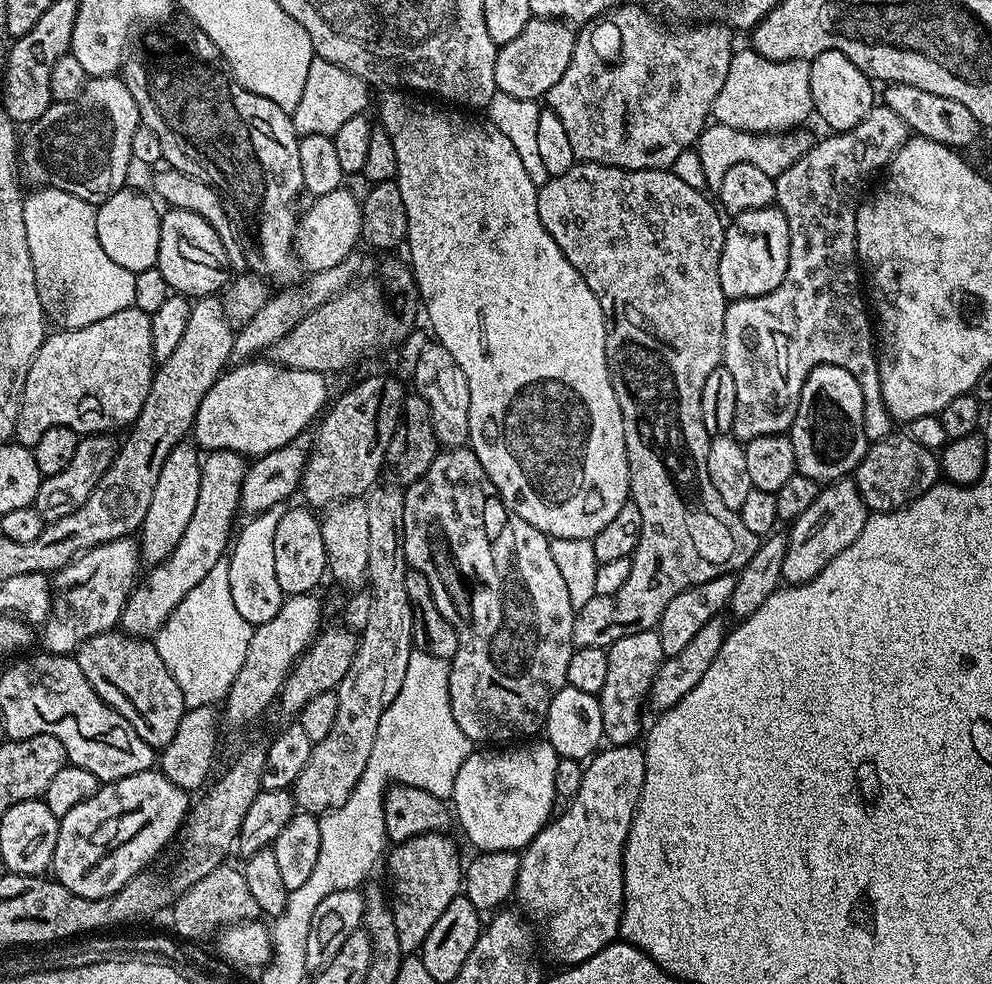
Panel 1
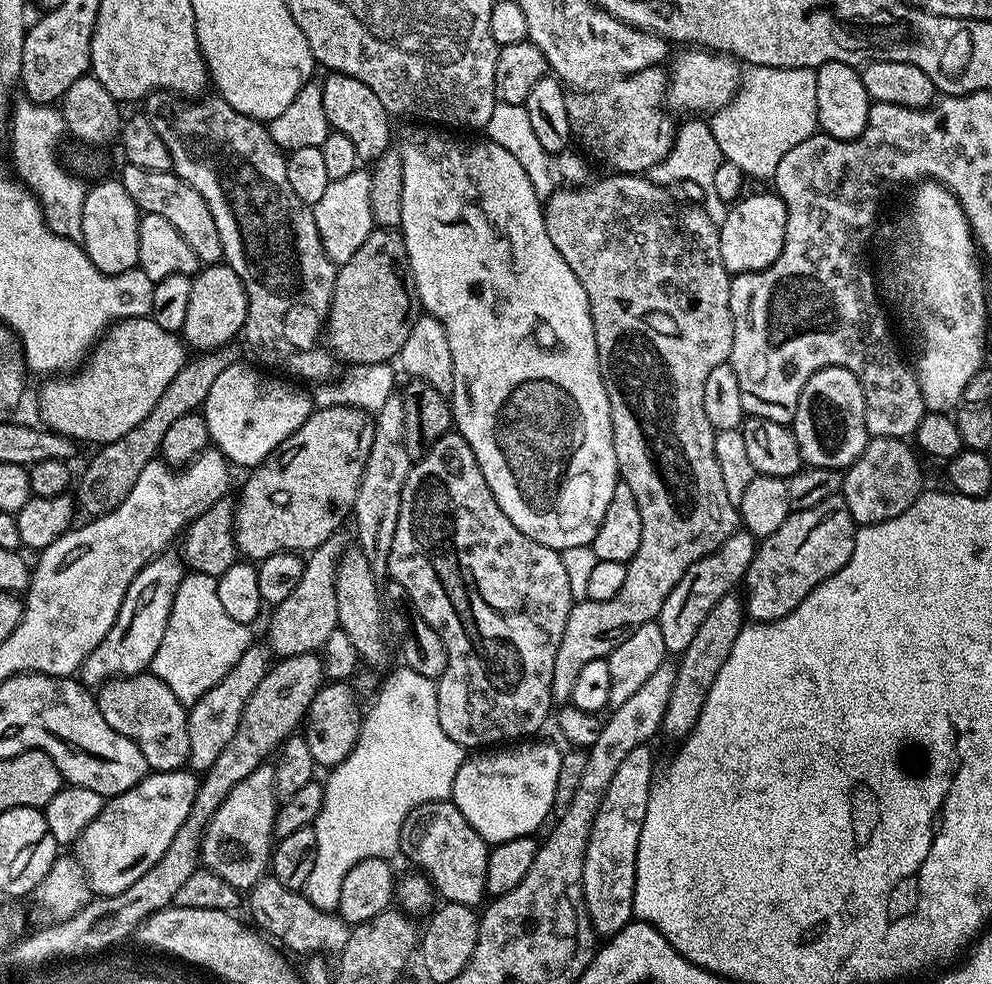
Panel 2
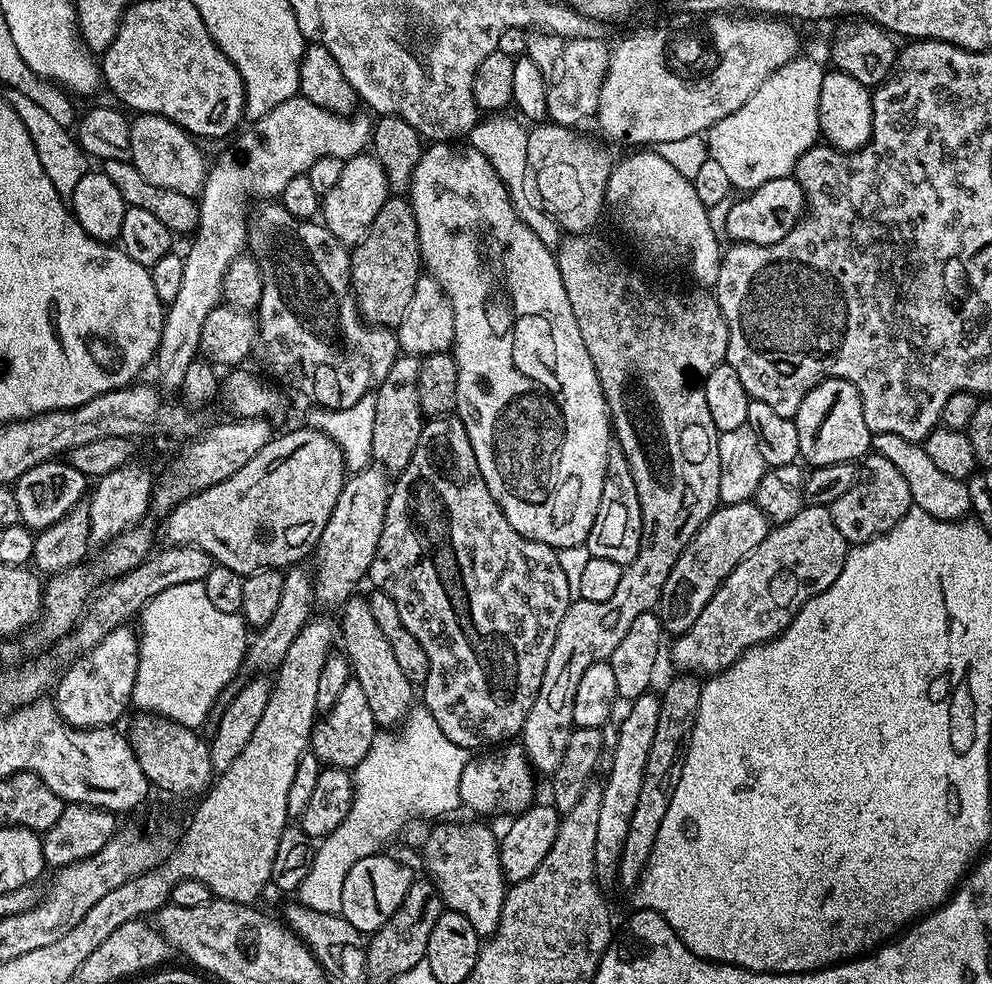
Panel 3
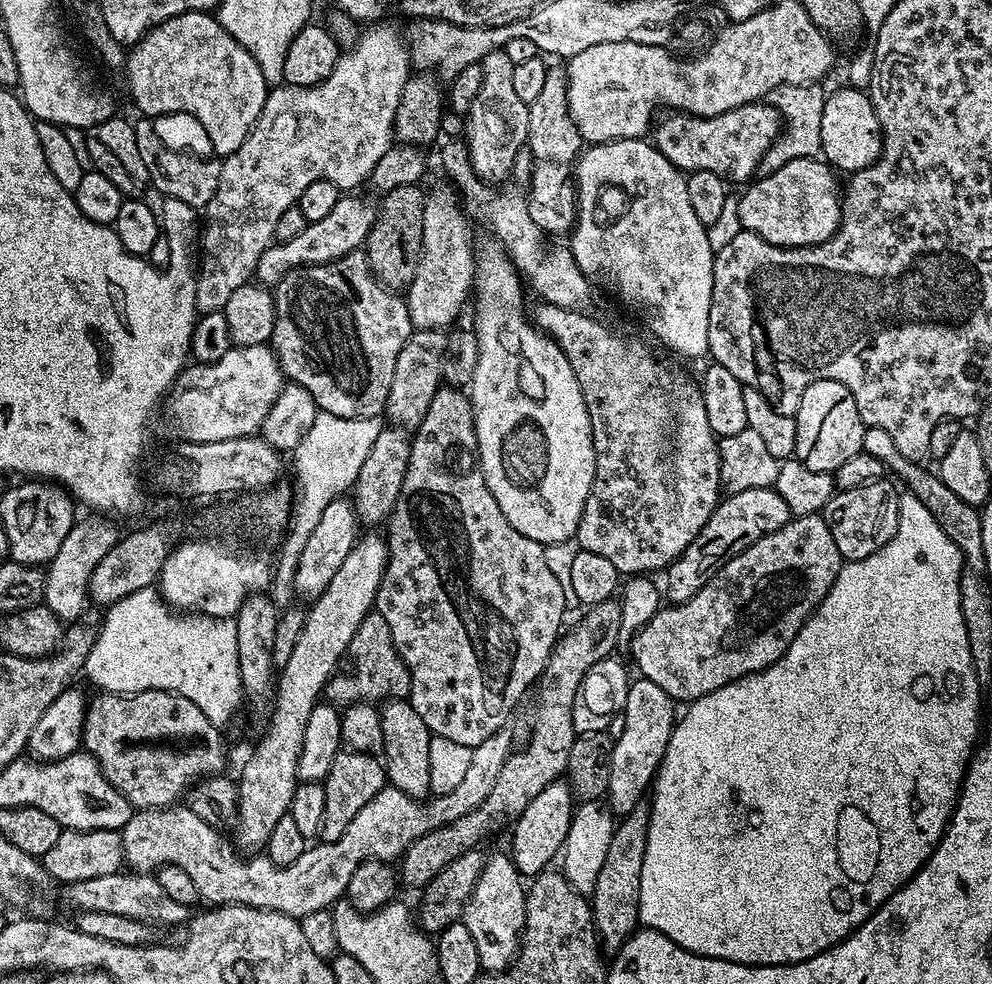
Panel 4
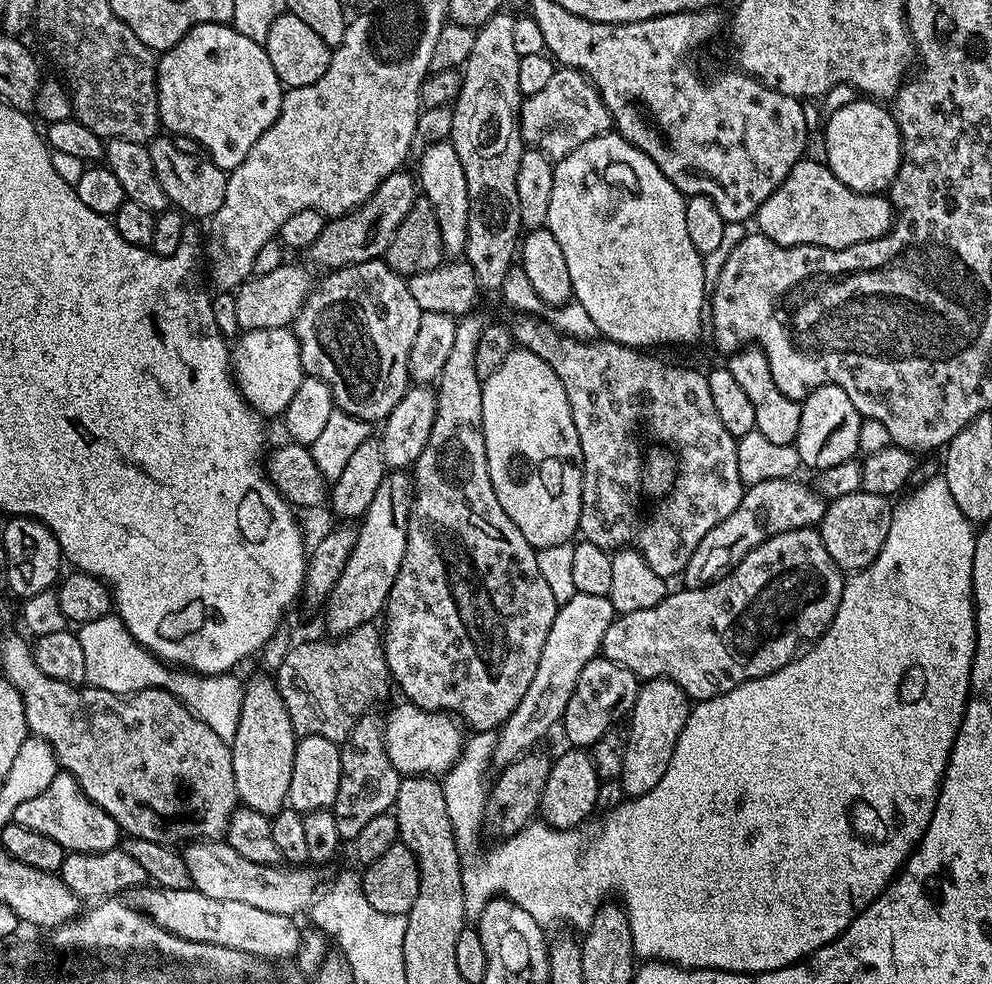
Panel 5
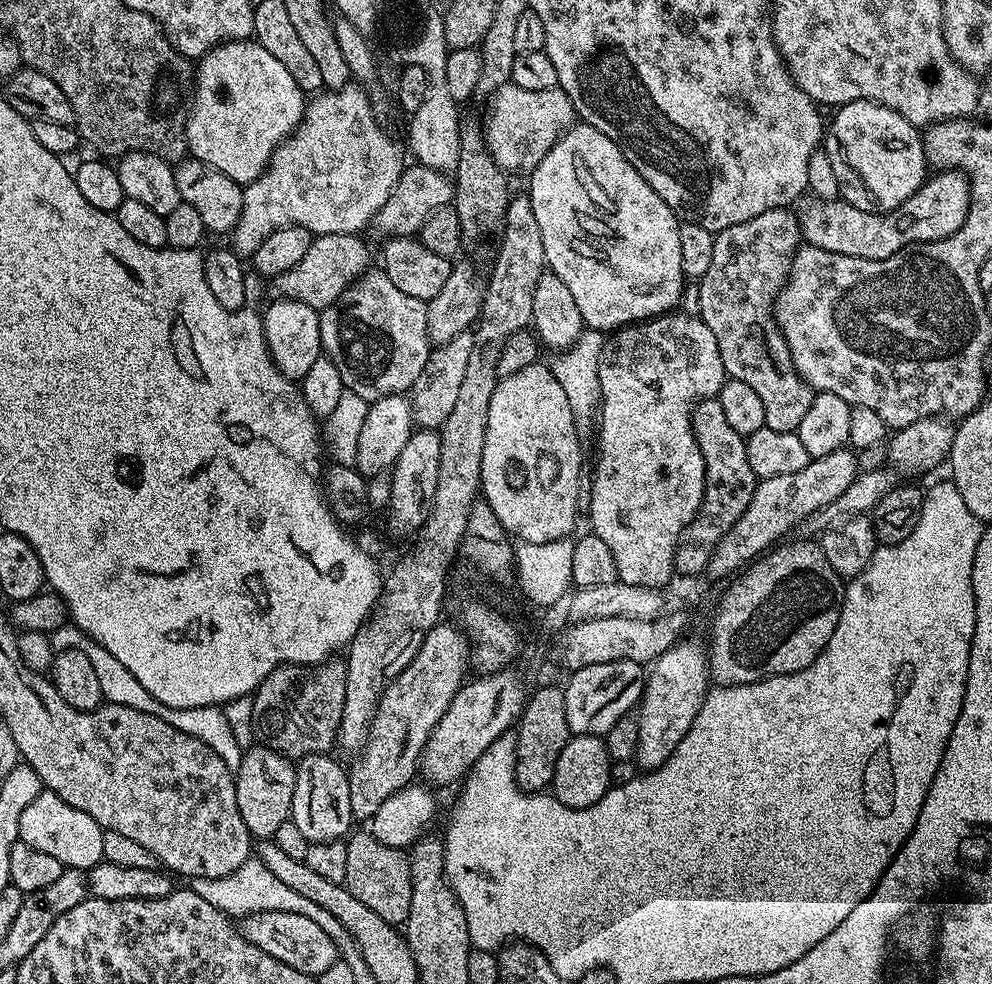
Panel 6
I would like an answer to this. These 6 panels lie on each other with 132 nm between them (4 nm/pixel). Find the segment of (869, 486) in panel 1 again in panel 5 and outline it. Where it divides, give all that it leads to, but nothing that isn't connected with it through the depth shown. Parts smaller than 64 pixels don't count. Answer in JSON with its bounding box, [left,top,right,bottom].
[818,490,893,574]

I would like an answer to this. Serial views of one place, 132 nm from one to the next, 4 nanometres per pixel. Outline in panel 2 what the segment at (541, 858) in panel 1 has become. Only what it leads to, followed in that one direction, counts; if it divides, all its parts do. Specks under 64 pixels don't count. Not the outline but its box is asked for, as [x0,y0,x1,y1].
[584,744,654,938]

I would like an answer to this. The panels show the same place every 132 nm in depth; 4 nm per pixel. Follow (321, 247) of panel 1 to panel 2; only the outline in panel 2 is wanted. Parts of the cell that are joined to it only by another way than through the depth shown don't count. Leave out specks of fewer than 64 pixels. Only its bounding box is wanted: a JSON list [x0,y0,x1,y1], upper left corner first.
[312,168,374,266]

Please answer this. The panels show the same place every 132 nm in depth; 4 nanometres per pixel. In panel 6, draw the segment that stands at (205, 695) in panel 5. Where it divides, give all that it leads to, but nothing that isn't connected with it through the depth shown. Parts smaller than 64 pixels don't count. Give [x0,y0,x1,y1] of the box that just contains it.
[78,638,242,770]

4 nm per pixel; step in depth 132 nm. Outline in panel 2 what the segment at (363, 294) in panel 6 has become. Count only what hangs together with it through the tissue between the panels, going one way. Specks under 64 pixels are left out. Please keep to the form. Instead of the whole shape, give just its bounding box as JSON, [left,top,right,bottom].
[142,92,338,381]

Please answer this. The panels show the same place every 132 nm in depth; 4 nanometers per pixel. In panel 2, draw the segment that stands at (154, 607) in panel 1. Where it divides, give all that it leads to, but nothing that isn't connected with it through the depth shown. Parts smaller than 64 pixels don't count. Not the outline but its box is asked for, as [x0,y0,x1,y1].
[78,555,186,686]

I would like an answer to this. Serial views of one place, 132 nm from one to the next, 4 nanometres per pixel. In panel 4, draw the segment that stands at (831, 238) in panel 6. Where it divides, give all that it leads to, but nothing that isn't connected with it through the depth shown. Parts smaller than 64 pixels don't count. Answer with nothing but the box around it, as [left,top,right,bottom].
[734,156,842,248]

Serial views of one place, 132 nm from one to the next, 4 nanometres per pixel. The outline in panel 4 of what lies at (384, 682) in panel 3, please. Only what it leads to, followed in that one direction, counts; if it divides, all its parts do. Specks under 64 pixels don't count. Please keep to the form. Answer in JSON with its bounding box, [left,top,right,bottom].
[379,698,433,797]

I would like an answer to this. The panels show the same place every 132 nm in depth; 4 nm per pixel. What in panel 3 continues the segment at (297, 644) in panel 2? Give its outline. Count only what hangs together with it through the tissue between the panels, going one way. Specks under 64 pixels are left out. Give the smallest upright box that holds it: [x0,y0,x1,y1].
[314,466,389,605]

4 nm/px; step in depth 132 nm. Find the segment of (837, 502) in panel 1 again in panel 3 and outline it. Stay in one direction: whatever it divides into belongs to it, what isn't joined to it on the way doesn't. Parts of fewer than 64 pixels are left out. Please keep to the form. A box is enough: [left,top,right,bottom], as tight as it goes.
[672,506,849,674]

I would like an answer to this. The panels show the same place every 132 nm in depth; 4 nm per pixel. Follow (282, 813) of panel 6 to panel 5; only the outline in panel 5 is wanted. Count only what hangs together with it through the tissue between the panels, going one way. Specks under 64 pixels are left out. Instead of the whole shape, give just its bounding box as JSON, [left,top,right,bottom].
[230,675,298,818]

